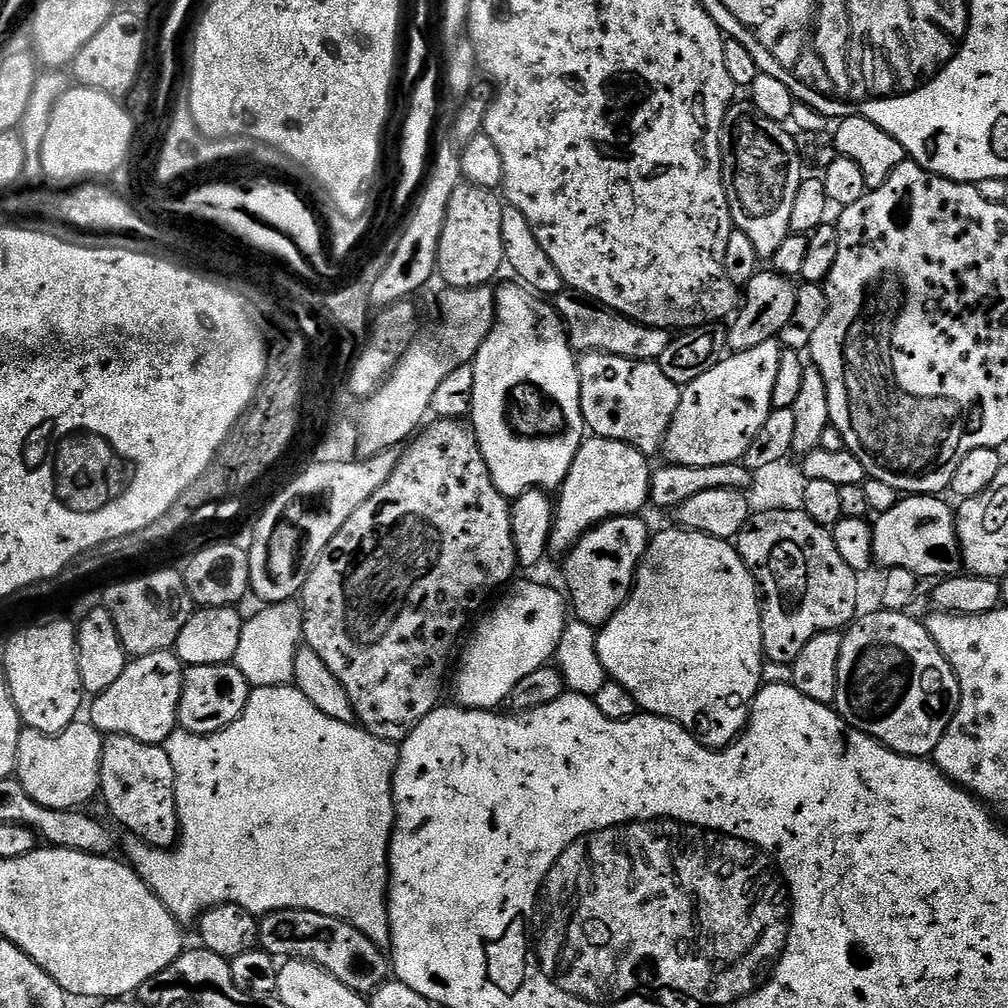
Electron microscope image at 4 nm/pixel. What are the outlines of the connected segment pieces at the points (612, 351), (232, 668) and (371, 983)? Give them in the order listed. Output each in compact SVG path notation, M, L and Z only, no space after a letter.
M565 290L554 297L554 307L563 320L568 339L573 349L584 352L605 352L611 356L621 356L627 360L659 361L662 350L670 346L673 333L667 328L655 328L649 324L640 324L629 316L610 308L606 304L581 292Z
M234 663L218 666L185 667L182 698L178 706L178 724L183 731L209 736L229 728L248 705L250 686Z
M297 908L274 910L259 917L259 947L284 960L308 960L319 968L325 968L338 982L350 986L350 990L368 998L388 983L390 979L390 956L381 945L370 942L362 930L330 918L326 914L307 912Z

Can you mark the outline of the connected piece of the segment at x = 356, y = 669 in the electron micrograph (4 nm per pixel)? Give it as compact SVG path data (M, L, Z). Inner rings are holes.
M436 418L403 449L394 474L390 474L390 478L386 480L386 486L382 486L382 490L378 490L369 500L362 502L362 506L358 506L358 510L354 510L354 514L350 514L346 526L342 526L342 530L338 530L338 534L334 534L330 546L326 546L326 550L322 550L318 562L312 568L310 578L304 583L302 593L304 635L302 640L307 647L313 648L320 655L322 662L326 662L326 666L330 666L334 678L338 678L338 682L342 682L346 694L350 694L360 727L383 740L403 742L414 730L414 726L418 726L418 722L422 722L422 718L426 718L426 714L430 714L441 703L440 695L444 692L444 675L447 672L449 675L450 672L448 659L452 656L452 647L455 646L460 631L464 627L466 627L465 629L469 627L468 619L471 618L472 611L495 588L503 589L509 583L507 580L515 572L518 572L518 565L514 550L512 506L509 497L502 495L494 486L494 482L490 478L490 470L482 458L482 450L476 441L476 434L471 427L464 420Z

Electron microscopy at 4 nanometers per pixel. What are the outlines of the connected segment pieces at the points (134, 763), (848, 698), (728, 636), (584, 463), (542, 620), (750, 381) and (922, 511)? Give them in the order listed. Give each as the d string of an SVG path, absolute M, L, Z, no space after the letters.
M105 736L99 795L102 800L104 796L104 804L108 807L109 814L135 839L151 844L154 848L171 848L175 845L180 834L180 823L174 786L174 766L170 766L170 758L163 746L138 742L138 738L129 736Z
M875 611L869 616L861 615L843 633L834 707L844 721L890 750L903 756L931 757L960 705L960 683L950 662L942 650L938 650L934 638L930 638L927 627L921 621L919 624L908 612Z
M671 526L665 532L660 532L651 537L644 559L640 562L640 568L636 572L636 583L632 585L632 593L628 600L599 629L597 638L598 657L602 666L605 667L607 675L618 681L630 694L634 694L637 705L645 713L653 716L665 716L676 724L691 732L700 743L707 748L717 750L728 747L745 728L748 727L748 718L752 714L752 703L762 687L761 676L766 661L764 654L764 643L762 642L762 618L760 617L760 605L762 597L756 587L756 580L752 572L744 564L744 559L729 541L719 540L713 536L707 536L705 532L694 532L679 526Z
M593 435L585 438L570 466L570 474L566 474L564 483L558 489L560 500L558 496L554 504L549 553L563 558L591 528L596 528L603 520L643 513L644 503L649 503L652 490L653 469L648 468L648 464L649 457L626 442Z
M520 584L511 588L481 618L480 625L471 629L472 641L465 646L460 665L454 668L457 705L499 709L526 674L534 674L534 670L545 667L556 655L566 623L565 597L544 584Z
M779 339L762 342L754 350L732 352L702 378L683 385L678 410L664 435L663 459L678 466L722 466L743 461L750 442L772 413L774 382L785 349Z
M908 494L903 498L897 499L896 505L890 510L879 513L875 517L872 524L872 559L877 565L881 564L881 569L901 568L902 570L910 570L917 578L925 578L924 576L936 576L935 578L947 578L957 575L961 571L962 561L960 559L960 539L956 533L956 514L953 505L948 505L944 498L936 494Z

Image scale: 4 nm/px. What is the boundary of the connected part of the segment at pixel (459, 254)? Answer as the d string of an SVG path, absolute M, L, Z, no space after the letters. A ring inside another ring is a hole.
M467 182L460 183L450 198L450 206L446 210L446 222L442 226L442 238L438 246L439 279L448 283L449 289L454 288L483 288L491 285L492 279L499 274L500 268L505 267L504 247L502 246L502 210L504 204L501 197L490 188L474 186Z

